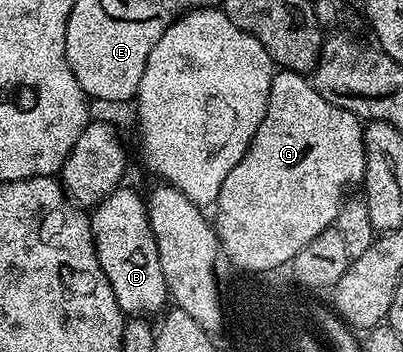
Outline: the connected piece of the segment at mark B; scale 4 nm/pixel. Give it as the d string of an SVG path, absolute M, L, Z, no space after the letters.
M120 186L115 192L108 194L89 213L90 229L94 235L98 261L112 286L112 294L116 294L120 310L130 318L150 318L153 317L153 312L161 313L167 307L168 289L164 282L164 274L160 270L160 254L156 250L156 238L152 234L150 215L146 213L143 193L133 192L126 187Z

